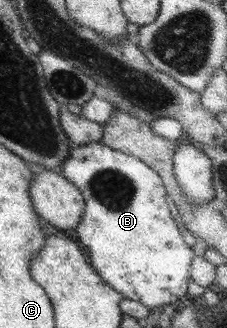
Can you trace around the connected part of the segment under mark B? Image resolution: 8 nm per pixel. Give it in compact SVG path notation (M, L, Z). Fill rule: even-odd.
M93 142L73 149L71 158L61 171L71 182L84 192L87 212L79 228L79 242L90 256L101 276L117 288L126 299L145 305L148 309L158 309L179 300L187 293L187 277L192 269L193 251L181 237L181 231L173 219L173 211L167 205L167 193L158 172L153 171L143 160L124 151L109 146L105 142Z

